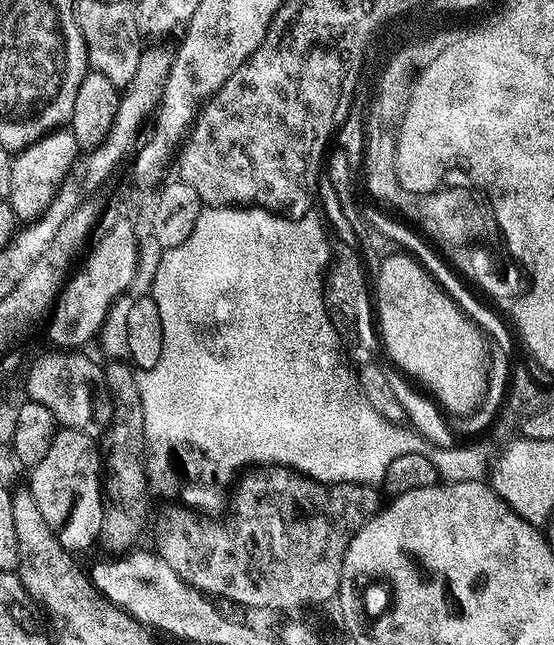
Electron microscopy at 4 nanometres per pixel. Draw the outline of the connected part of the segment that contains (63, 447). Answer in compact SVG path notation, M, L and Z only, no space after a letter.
M60 428L54 434L54 442L50 442L50 451L30 469L32 481L27 481L27 488L34 494L34 502L38 502L38 511L46 517L50 530L56 532L58 542L66 551L81 554L91 544L100 539L102 530L102 514L104 513L104 493L102 491L102 448L90 435L82 434L82 430Z

